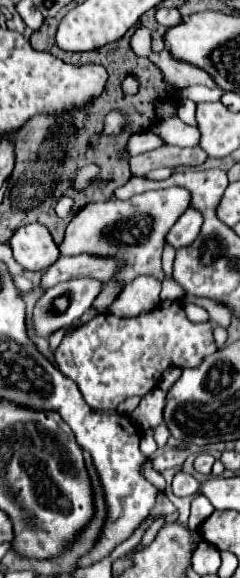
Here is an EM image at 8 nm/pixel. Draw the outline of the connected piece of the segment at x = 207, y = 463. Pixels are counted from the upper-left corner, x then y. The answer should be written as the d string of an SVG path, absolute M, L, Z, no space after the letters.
M200 454L194 462L194 468L200 472L200 474L210 474L212 470L212 464L214 464L214 456L210 454Z

